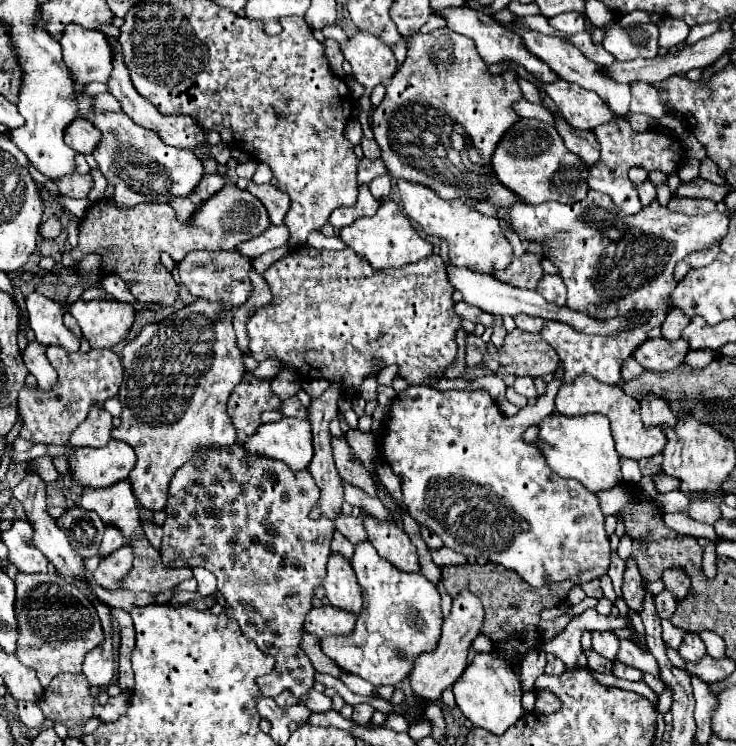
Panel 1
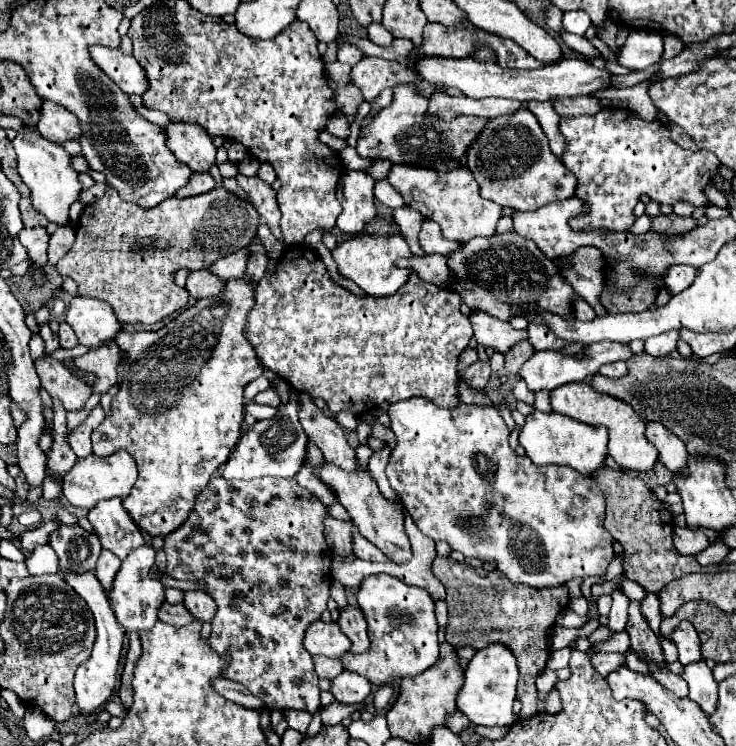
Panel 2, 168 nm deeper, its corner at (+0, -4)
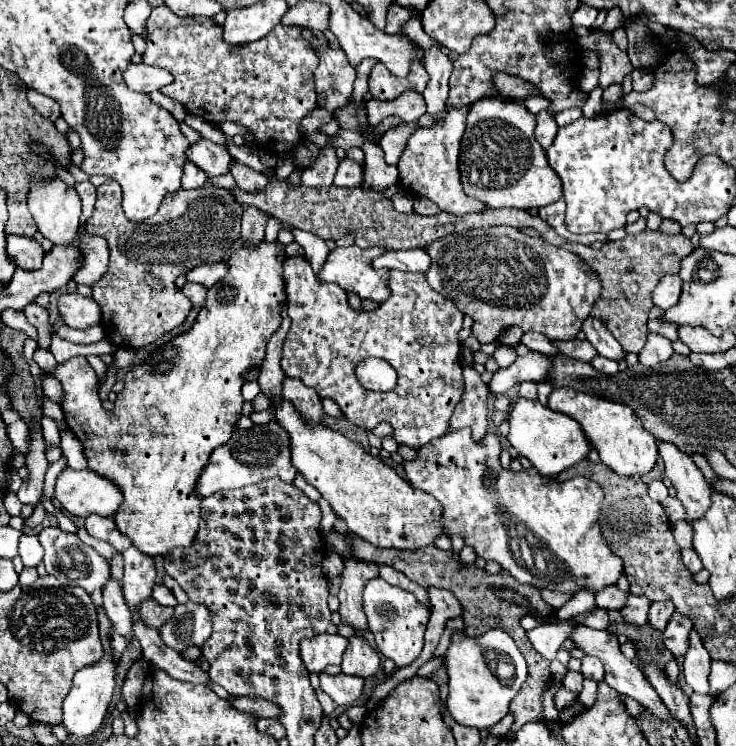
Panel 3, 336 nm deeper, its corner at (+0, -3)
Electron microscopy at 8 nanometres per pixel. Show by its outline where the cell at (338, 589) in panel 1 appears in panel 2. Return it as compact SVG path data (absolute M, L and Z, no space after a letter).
M355 607L343 609L337 623L341 631L351 639L351 649L349 649L351 653L365 653L369 649L371 641L367 637L367 621L361 609L355 609Z

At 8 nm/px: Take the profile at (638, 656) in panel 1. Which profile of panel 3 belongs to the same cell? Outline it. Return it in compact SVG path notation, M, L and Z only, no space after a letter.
M585 656L581 660L581 674L595 680L595 682L601 682L605 678L605 670L603 670L601 660L595 660L593 656Z

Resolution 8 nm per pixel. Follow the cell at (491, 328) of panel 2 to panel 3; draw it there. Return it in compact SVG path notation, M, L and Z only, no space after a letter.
M527 332L527 334L523 334L521 344L525 344L529 350L537 350L537 352L541 352L541 354L559 354L559 352L553 348L551 340L549 340L547 336L543 336L543 334Z

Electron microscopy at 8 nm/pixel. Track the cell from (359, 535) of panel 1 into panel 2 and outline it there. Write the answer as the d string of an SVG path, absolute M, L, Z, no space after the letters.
M355 531L355 555L357 555L359 559L363 559L363 561L389 563L389 557L387 557L387 555L383 557L383 553L381 553L373 543L369 543L365 537L361 537L357 531Z

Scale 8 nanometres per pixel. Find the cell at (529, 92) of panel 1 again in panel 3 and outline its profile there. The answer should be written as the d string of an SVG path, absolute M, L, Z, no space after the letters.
M543 110L543 112L539 112L537 114L537 134L535 134L535 138L539 140L539 144L547 150L549 148L549 144L555 140L555 132L557 132L557 122L553 120L553 116L547 112L547 110Z

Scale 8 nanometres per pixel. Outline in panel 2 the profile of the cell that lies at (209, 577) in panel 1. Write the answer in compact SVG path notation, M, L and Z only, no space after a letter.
M185 591L183 597L185 597L183 605L193 615L195 621L209 623L215 617L217 605L215 605L215 601L207 593L203 593L203 591Z

